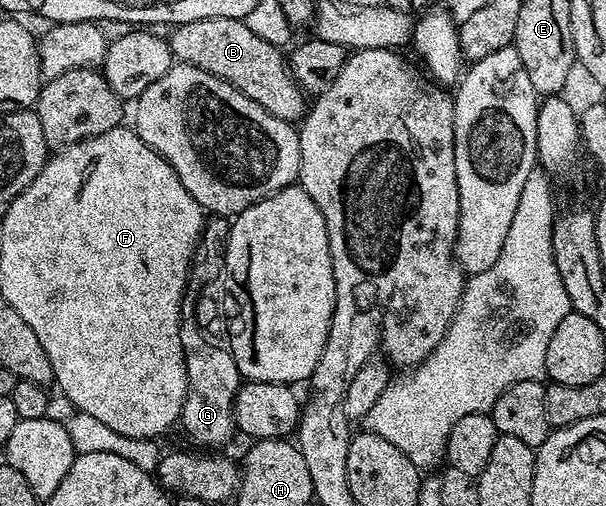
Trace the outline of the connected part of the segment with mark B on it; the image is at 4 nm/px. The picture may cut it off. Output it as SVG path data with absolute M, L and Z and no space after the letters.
M222 16L203 18L176 25L170 32L173 33L168 33L167 36L169 49L180 63L199 66L199 70L207 70L207 74L215 74L221 80L226 80L228 84L247 94L247 98L259 102L263 110L275 114L275 118L297 122L304 117L307 96L290 74L282 49L251 34L244 20L232 20Z

